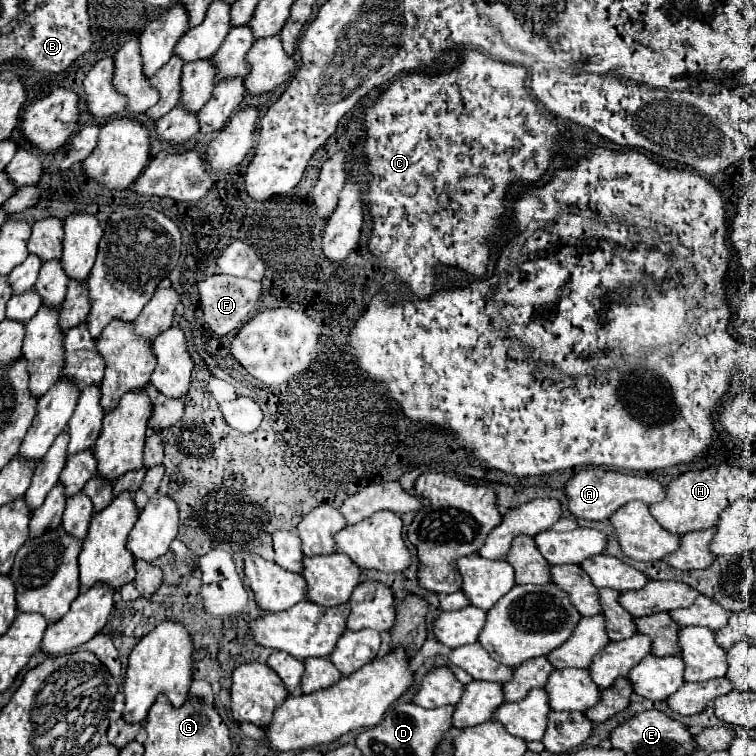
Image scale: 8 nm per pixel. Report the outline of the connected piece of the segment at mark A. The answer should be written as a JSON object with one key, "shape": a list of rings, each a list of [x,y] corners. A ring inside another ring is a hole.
{"shape":[[[599,467],[579,471],[565,487],[569,497],[569,509],[573,515],[591,519],[591,521],[605,521],[609,519],[619,507],[629,501],[643,501],[647,505],[659,503],[665,499],[665,487],[651,479],[651,477],[637,477],[637,475],[623,475],[617,471],[605,471]]]}

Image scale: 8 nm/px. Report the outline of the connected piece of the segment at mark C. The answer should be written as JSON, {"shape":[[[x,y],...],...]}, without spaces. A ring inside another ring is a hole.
{"shape":[[[467,49],[461,57],[461,63],[449,73],[443,73],[443,75],[437,75],[437,77],[405,75],[405,77],[397,79],[379,97],[379,101],[371,109],[367,109],[367,113],[365,113],[367,173],[373,175],[371,187],[369,187],[369,211],[373,215],[373,233],[371,233],[371,239],[369,239],[369,247],[371,247],[371,253],[377,255],[379,261],[383,261],[385,267],[395,269],[399,279],[405,281],[411,287],[411,291],[419,297],[427,297],[433,291],[433,275],[437,273],[435,271],[437,265],[453,265],[453,267],[459,267],[459,269],[463,269],[463,271],[467,271],[475,277],[481,277],[485,273],[487,259],[489,259],[489,249],[491,249],[489,237],[495,233],[495,229],[503,227],[501,217],[505,215],[503,195],[505,195],[507,183],[511,183],[511,181],[525,181],[525,183],[537,181],[539,175],[543,175],[547,171],[549,159],[557,151],[555,141],[557,141],[559,129],[551,121],[545,119],[541,109],[537,109],[537,105],[533,103],[533,99],[531,99],[531,95],[525,87],[525,79],[527,79],[527,69],[525,67],[501,63],[501,61],[495,61],[495,59],[487,57],[481,51]],[[453,203],[459,205],[459,213],[449,211],[449,205],[453,205]]]}

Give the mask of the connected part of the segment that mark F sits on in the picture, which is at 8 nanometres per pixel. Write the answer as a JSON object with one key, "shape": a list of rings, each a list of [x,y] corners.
{"shape":[[[213,275],[205,277],[199,285],[199,301],[203,307],[203,319],[207,327],[215,333],[231,333],[241,329],[245,319],[253,315],[253,311],[259,305],[261,299],[261,283],[249,281],[249,279],[239,279],[233,275]]]}

